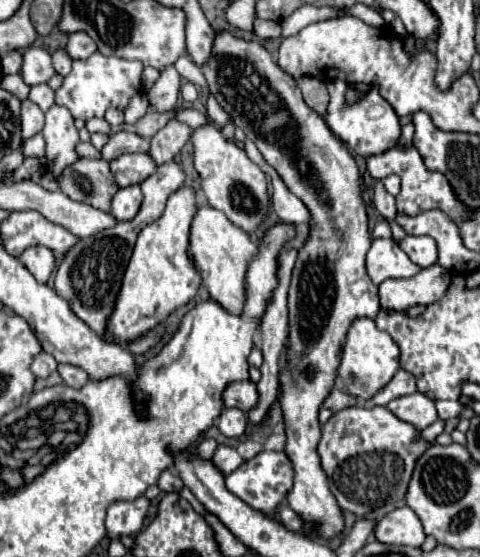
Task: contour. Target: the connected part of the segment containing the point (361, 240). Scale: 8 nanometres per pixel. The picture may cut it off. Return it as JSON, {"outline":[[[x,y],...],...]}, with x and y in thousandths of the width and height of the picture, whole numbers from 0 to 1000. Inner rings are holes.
{"outline":[[[452,57],[440,104],[419,115],[419,129],[435,151],[435,165],[448,172],[456,190],[481,205],[490,226],[498,226],[519,251],[531,255],[552,291],[577,305],[594,334],[640,370],[648,381],[644,399],[644,427],[619,456],[619,470],[606,496],[602,513],[602,628],[594,636],[594,664],[581,675],[585,686],[585,732],[598,765],[598,797],[594,811],[610,829],[615,869],[598,890],[602,908],[619,919],[619,926],[640,944],[640,955],[660,952],[665,966],[690,969],[715,955],[719,934],[715,916],[706,912],[698,890],[685,880],[681,855],[669,840],[660,819],[660,797],[669,790],[669,765],[660,754],[669,718],[690,704],[710,646],[710,625],[719,614],[719,600],[735,575],[744,571],[781,571],[794,557],[785,513],[769,503],[760,488],[760,460],[773,445],[773,420],[765,409],[760,366],[752,355],[752,312],[740,284],[727,269],[685,237],[673,208],[665,208],[652,194],[644,194],[627,172],[627,162],[606,133],[585,126],[577,111],[569,111],[565,97],[540,75],[515,75],[481,57]],[[635,661],[652,661],[656,679],[640,682],[631,671]]]}

